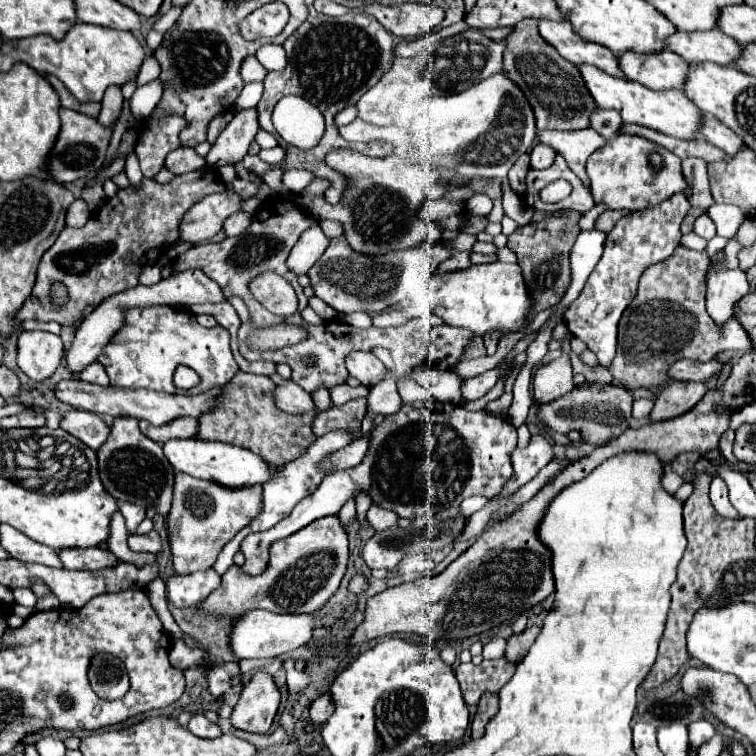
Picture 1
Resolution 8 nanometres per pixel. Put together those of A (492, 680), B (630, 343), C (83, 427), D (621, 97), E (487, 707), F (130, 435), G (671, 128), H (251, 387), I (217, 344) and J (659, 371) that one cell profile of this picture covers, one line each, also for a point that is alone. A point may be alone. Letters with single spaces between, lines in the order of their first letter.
A
B J
C
D G
E
F
H
I

